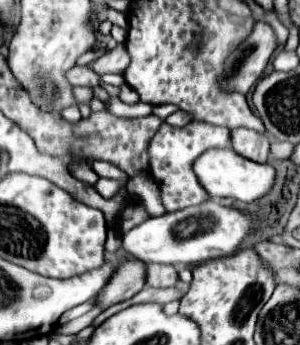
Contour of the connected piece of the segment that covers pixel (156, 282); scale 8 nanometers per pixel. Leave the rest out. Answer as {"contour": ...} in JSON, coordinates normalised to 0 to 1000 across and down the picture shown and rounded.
{"contour":[[[570,768],[490,774],[483,832],[577,832],[590,814],[590,786]]]}

